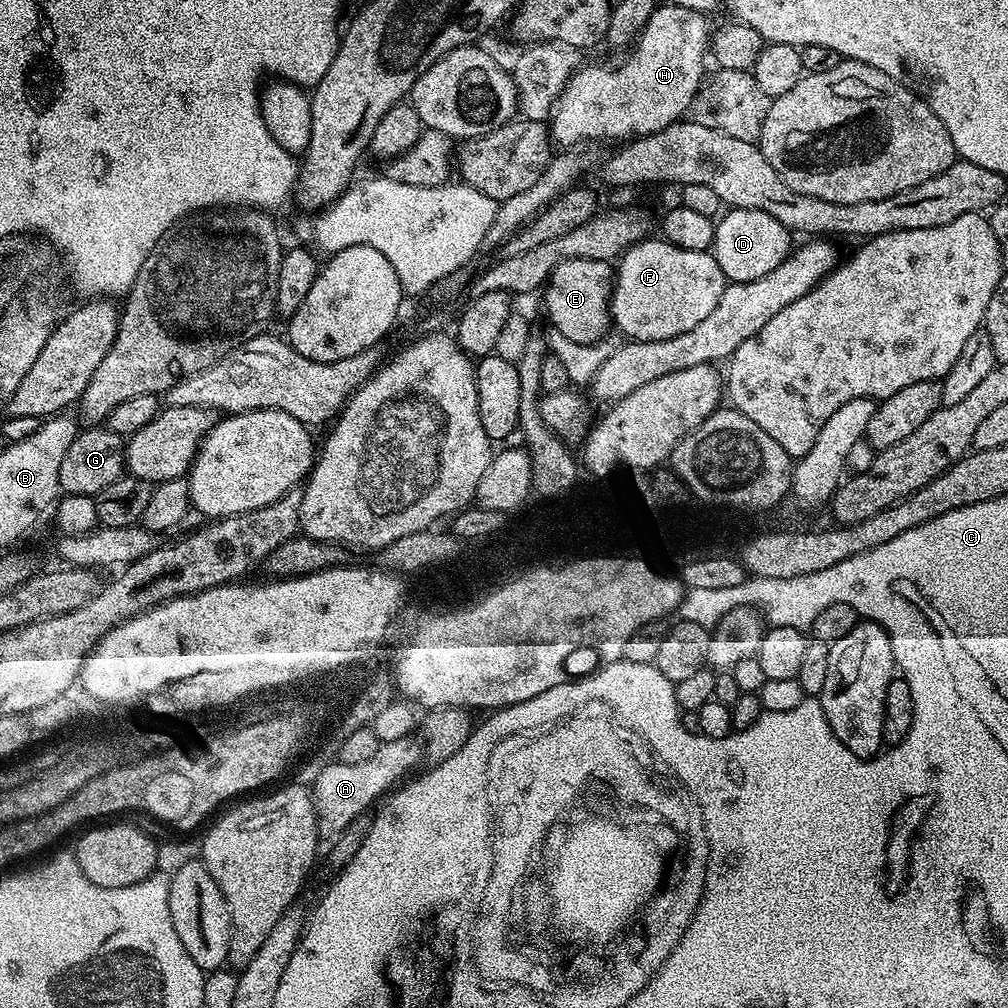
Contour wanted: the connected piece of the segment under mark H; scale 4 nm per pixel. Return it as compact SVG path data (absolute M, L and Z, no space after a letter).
M668 2L668 4L666 4L664 6L663 6L663 4L657 5L655 7L653 13L651 14L649 20L647 20L645 28L643 28L643 30L639 34L639 37L636 40L635 44L633 45L633 48L629 51L629 54L631 53L630 56L626 57L625 60L621 62L620 68L607 68L607 66L604 64L585 63L578 71L576 71L574 73L574 75L571 78L568 79L568 85L562 90L562 94L556 100L556 105L554 105L554 107L552 107L552 115L550 117L551 139L553 141L555 141L555 143L557 145L558 145L558 143L560 143L561 145L559 145L559 147L564 150L571 149L573 146L576 146L576 145L572 145L572 144L580 144L583 142L583 140L616 140L615 142L624 142L624 141L627 141L629 138L635 138L637 136L649 136L650 134L654 134L658 130L662 130L666 126L670 126L671 124L673 124L673 122L675 122L675 120L681 119L681 117L683 117L685 115L685 113L687 113L689 111L689 109L691 109L692 99L696 96L696 91L698 91L702 81L705 79L705 76L706 76L706 71L704 72L704 54L705 54L705 58L706 58L706 53L707 53L708 45L710 42L710 27L708 28L708 24L707 24L706 20L707 20L707 17L703 13L700 13L700 12L694 11L694 10L689 10L685 7L680 7L674 2Z

